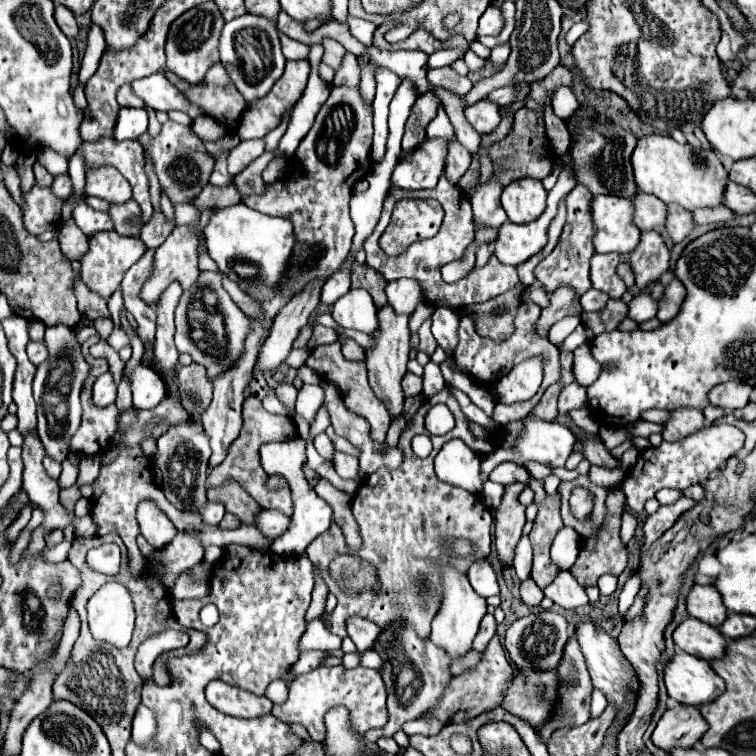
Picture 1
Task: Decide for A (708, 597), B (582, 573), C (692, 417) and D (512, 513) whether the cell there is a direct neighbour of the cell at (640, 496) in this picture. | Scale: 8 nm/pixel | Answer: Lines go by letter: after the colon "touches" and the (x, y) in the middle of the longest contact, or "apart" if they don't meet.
A: apart
B: touches (625, 496)
C: touches (686, 437)
D: apart

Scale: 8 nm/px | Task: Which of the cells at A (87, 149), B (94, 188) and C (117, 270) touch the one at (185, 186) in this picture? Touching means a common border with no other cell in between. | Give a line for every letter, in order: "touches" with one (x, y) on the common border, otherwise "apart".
A: touches (142, 146)
B: apart
C: apart

